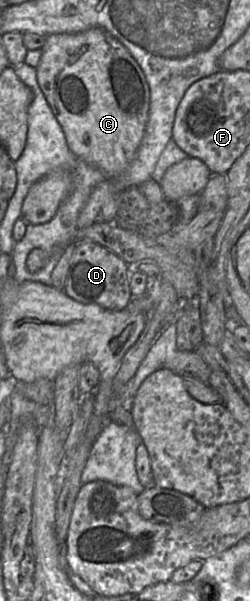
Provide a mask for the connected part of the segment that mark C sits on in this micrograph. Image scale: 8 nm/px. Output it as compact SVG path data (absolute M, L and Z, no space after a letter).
M98 27L74 34L50 34L35 69L72 153L102 170L108 179L124 176L143 139L150 107L147 80L128 49Z

